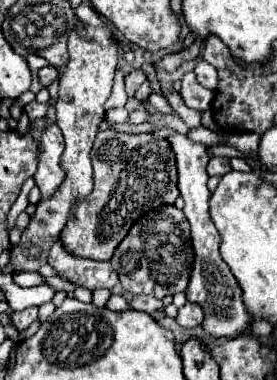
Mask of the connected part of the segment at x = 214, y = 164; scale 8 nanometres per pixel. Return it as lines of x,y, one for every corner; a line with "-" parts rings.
211,158
207,164
207,172
209,176
223,176
231,170
231,164
227,158

